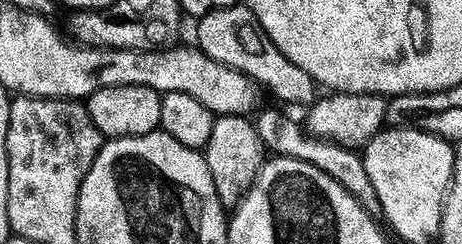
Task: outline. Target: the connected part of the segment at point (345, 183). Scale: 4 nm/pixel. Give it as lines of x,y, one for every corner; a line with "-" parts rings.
264,109
257,114
254,126
263,145
271,154
300,159
301,161
311,161
316,167
320,167
320,171
324,171
332,179
336,179
336,183
340,183
340,187
347,189
371,215
381,214
380,199
376,195
376,187
372,187
372,179
368,179
368,171
362,162
361,152
340,146
336,142
312,137
299,122
297,125
292,118
285,117
280,110

